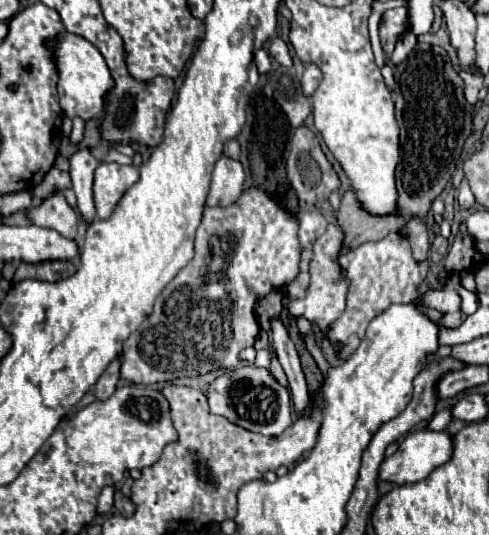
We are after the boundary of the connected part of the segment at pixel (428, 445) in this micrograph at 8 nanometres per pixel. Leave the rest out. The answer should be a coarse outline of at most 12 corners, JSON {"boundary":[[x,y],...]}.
{"boundary":[[410,432],[380,464],[398,486],[428,478],[448,462],[452,436]]}

